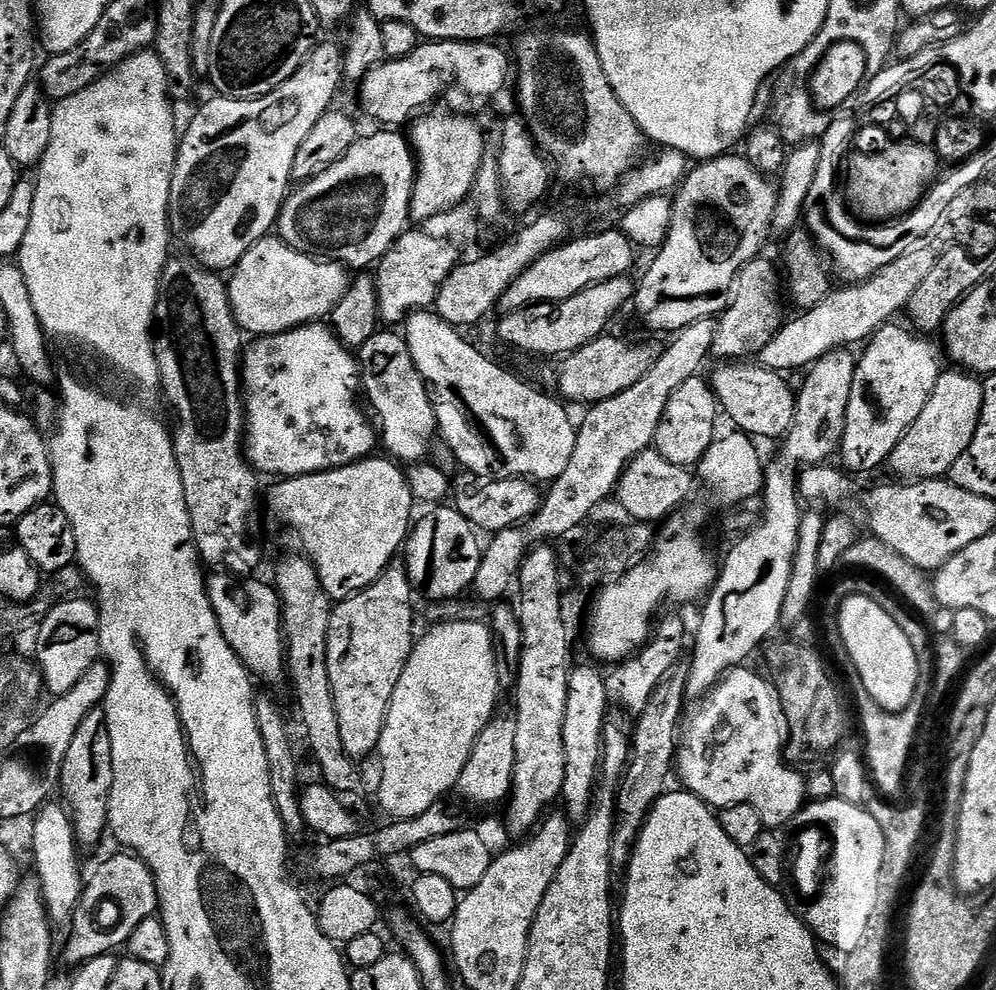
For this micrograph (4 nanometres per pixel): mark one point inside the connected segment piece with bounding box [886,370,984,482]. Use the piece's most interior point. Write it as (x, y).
(940, 434)

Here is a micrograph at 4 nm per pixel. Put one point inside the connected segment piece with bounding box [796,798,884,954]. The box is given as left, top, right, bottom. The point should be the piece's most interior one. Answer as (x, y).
(839, 920)

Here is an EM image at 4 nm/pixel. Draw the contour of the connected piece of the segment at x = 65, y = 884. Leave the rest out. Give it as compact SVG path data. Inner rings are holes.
M45 803L36 813L32 824L32 860L36 863L35 879L44 896L44 905L48 908L48 918L53 925L67 925L84 890L85 877L80 876L80 856L76 835L72 829L72 820L68 809L59 803ZM77 852L77 853L76 853Z

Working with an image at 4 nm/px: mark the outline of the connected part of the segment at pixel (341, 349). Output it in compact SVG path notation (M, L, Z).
M313 322L303 324L297 328L291 328L285 332L278 333L277 336L257 336L251 341L253 344L243 349L242 363L240 365L240 383L242 385L242 395L244 398L244 423L246 425L246 455L249 464L257 473L269 472L272 478L287 478L290 476L305 476L315 472L329 472L335 468L345 468L347 464L354 464L373 455L376 446L378 448L378 432L373 421L368 421L364 417L362 409L356 405L356 394L361 391L360 367L357 364L357 357L353 349L347 348L340 341L331 327L324 322Z

